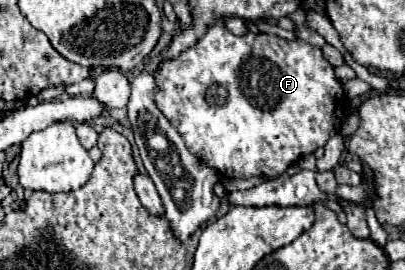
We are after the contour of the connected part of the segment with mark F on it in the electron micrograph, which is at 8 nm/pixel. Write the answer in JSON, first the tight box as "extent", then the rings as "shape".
{"extent":[155,24,345,178],"shape":[[[213,24],[207,28],[205,36],[197,40],[195,46],[183,50],[177,58],[163,58],[161,64],[155,70],[155,82],[157,82],[157,92],[155,92],[155,104],[157,108],[167,116],[167,120],[173,124],[173,128],[181,134],[181,138],[185,140],[187,148],[191,154],[195,154],[199,160],[203,160],[207,166],[211,166],[213,170],[217,170],[221,176],[225,178],[253,178],[253,176],[267,176],[267,178],[275,178],[285,174],[285,170],[295,164],[299,158],[313,154],[317,148],[325,146],[325,142],[341,130],[341,118],[343,118],[343,102],[345,102],[345,92],[341,82],[335,76],[335,70],[331,64],[327,64],[327,60],[321,54],[321,48],[315,48],[311,44],[307,44],[305,40],[285,40],[273,34],[263,34],[263,32],[247,32],[243,36],[235,36],[231,34],[225,26],[221,24]]]}

